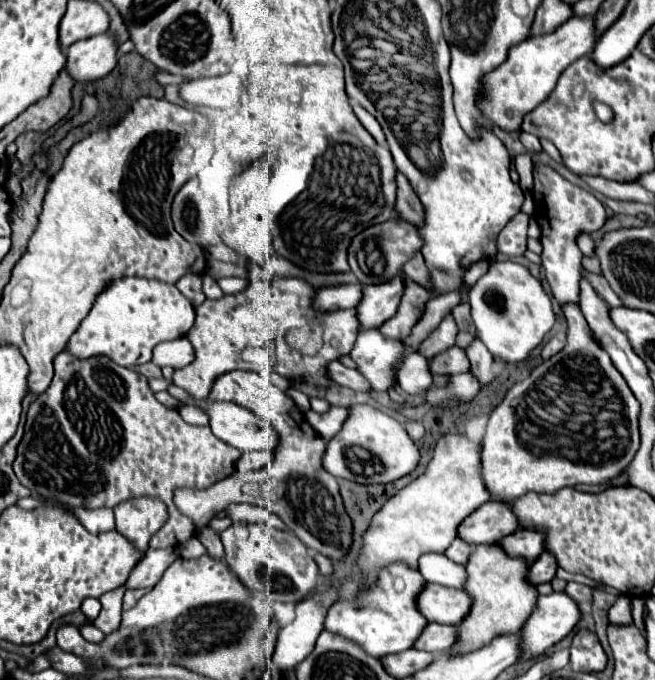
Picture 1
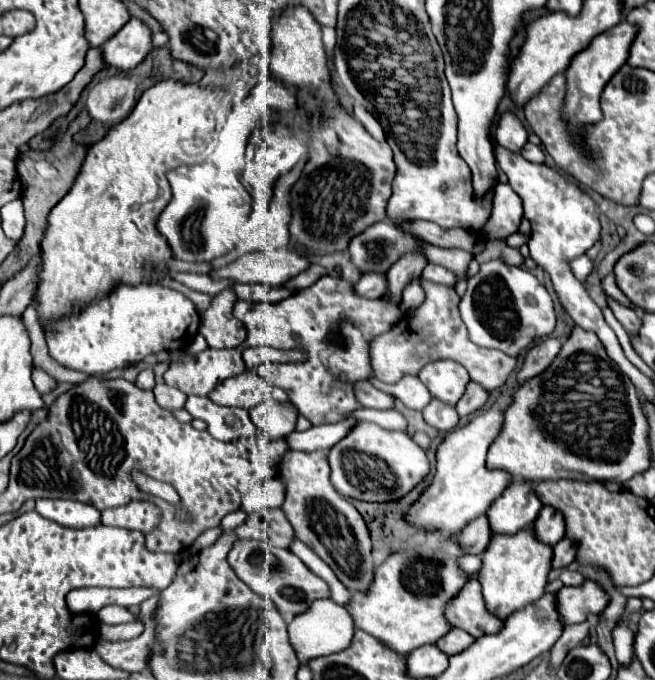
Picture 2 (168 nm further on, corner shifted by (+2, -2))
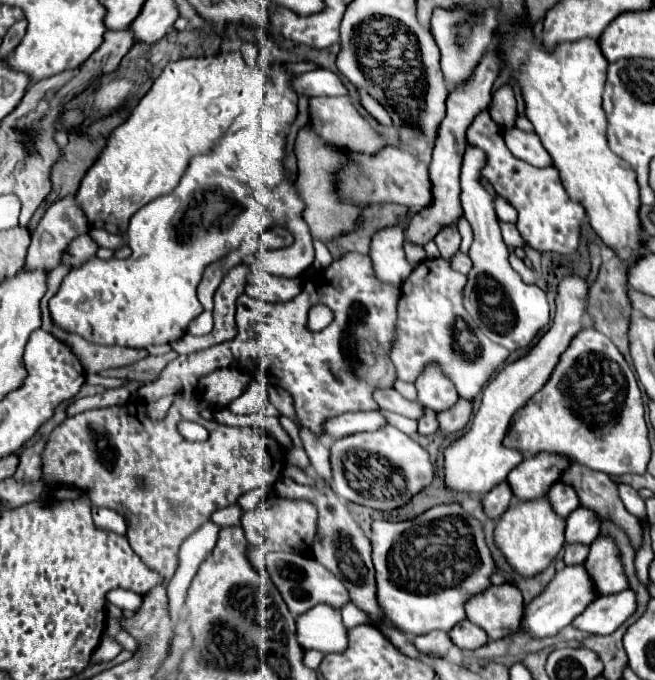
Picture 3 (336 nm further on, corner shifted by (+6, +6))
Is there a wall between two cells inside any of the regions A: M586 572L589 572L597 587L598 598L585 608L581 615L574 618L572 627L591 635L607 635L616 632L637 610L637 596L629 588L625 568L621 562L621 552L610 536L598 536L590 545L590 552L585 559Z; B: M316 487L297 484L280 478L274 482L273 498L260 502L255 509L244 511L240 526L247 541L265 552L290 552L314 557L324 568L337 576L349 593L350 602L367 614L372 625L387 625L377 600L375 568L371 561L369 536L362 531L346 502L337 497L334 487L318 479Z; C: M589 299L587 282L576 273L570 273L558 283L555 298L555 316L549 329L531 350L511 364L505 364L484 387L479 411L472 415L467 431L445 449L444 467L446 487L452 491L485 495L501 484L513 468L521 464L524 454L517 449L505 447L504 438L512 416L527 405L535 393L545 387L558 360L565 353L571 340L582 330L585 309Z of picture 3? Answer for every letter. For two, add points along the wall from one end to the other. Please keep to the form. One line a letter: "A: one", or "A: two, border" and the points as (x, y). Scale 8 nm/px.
A: two, border (628, 588), (613, 593), (598, 595)
B: two, border (274, 495), (306, 498), (316, 508), (317, 535), (313, 541), (312, 548), (314, 556)
C: one

